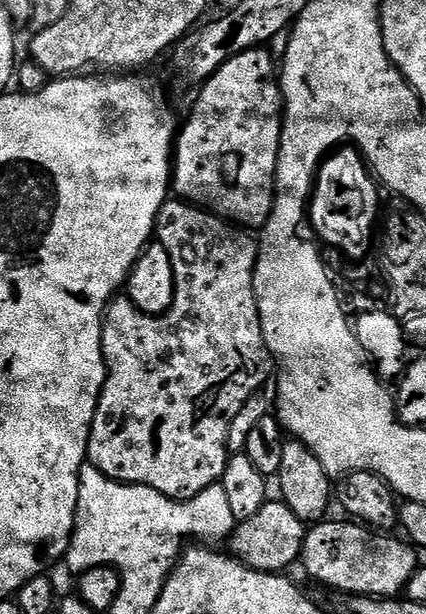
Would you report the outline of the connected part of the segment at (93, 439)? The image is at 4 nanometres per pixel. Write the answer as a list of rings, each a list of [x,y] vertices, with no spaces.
[[[167,200],[158,213],[156,238],[160,245],[170,253],[174,269],[174,303],[164,314],[157,316],[145,314],[129,297],[118,296],[106,307],[102,319],[102,355],[106,361],[106,383],[98,401],[98,411],[94,417],[94,427],[90,433],[89,465],[95,466],[104,476],[117,482],[127,482],[129,486],[147,486],[176,501],[188,501],[204,492],[214,483],[221,483],[222,473],[226,470],[228,436],[232,422],[240,416],[240,408],[248,404],[252,395],[267,385],[270,378],[272,355],[262,331],[262,321],[258,315],[258,297],[254,294],[254,273],[258,263],[258,242],[255,235],[231,224],[217,214],[203,210],[189,202]]]

